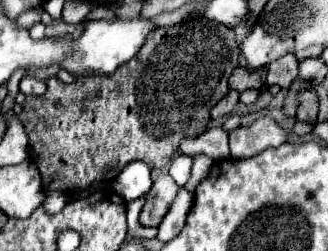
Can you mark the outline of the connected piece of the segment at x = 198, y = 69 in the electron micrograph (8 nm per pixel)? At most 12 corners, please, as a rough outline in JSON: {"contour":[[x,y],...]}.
{"contour":[[202,16],[18,114],[44,190],[152,170],[234,110],[240,48]]}

